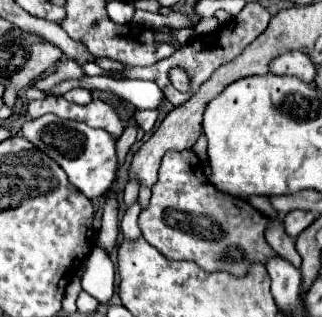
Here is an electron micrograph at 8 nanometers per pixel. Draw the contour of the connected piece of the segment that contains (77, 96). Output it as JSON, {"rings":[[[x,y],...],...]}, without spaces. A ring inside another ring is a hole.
{"rings":[[[71,89],[63,97],[69,99],[69,103],[77,103],[77,105],[85,105],[85,103],[89,103],[89,99],[93,99],[87,89]]]}

